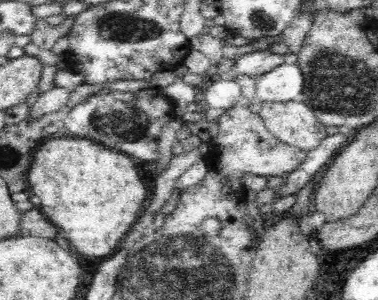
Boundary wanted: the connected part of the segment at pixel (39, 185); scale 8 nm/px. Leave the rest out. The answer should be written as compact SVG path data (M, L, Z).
M50 136L34 151L27 181L32 193L41 199L40 211L56 227L66 233L66 239L74 245L72 252L79 255L94 255L104 259L120 247L124 235L138 221L140 211L148 199L148 189L137 171L137 161L126 154L110 150L98 142L83 138L52 139Z

